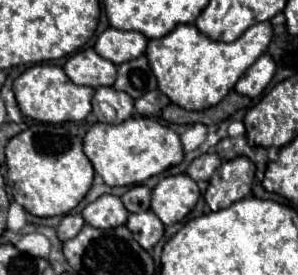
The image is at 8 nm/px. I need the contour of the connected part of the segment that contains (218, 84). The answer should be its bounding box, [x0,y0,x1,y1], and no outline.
[147,22,273,110]

